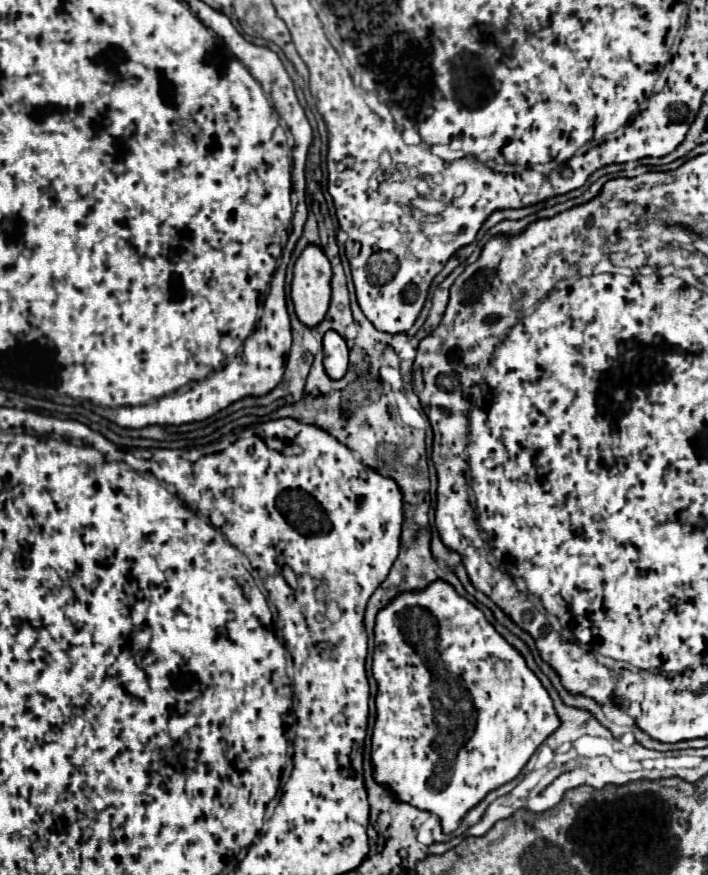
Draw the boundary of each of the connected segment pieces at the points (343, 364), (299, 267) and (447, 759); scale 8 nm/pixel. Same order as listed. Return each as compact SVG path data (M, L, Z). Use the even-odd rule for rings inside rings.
M336 331L324 335L324 369L332 379L342 379L348 369L348 347Z
M314 243L306 245L294 263L290 295L298 319L308 327L316 327L328 311L330 277L332 267L322 247Z
M436 579L434 583L430 583L430 587L426 587L426 591L404 591L402 595L398 595L398 599L394 599L394 603L388 603L386 607L382 607L382 611L378 611L378 615L376 615L374 635L376 635L376 647L374 647L372 675L378 683L376 723L374 723L374 731L372 731L372 753L370 753L374 781L390 787L390 791L394 791L394 797L398 801L410 803L412 807L418 807L422 811L438 815L440 823L442 823L442 831L452 833L460 825L462 817L472 807L476 807L490 791L512 781L522 771L522 763L526 763L530 759L530 755L536 751L536 747L532 743L542 743L550 733L554 733L560 727L558 713L554 711L554 705L552 705L548 691L542 687L540 679L528 669L524 657L518 651L514 651L512 645L506 643L506 639L494 629L494 625L488 623L488 619L484 617L484 613L476 605L472 605L468 599L460 597L456 593L456 589L442 579ZM538 703L550 703L550 711L544 705L538 705ZM478 715L482 715L482 735L474 735ZM518 719L520 719L522 729L526 729L526 731L512 735L512 729L516 727ZM466 727L472 727L470 735L468 735Z

